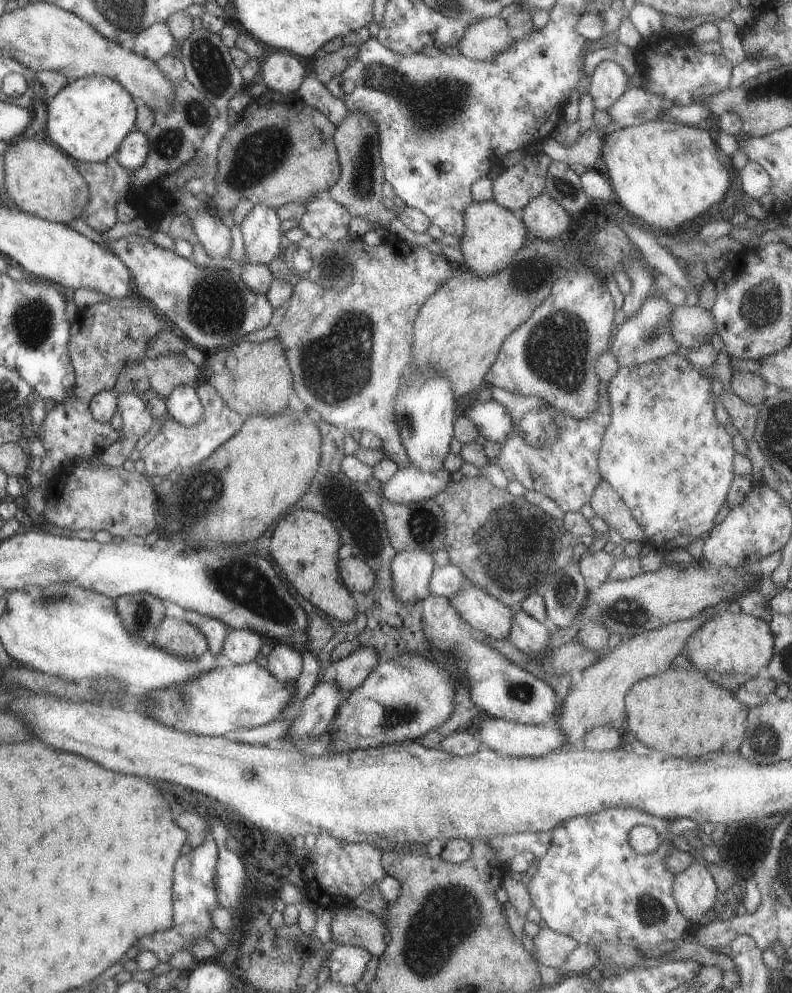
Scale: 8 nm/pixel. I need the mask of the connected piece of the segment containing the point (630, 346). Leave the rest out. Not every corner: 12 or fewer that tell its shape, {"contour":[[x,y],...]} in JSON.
{"contour":[[647,297],[624,319],[607,349],[620,367],[676,353],[668,314]]}

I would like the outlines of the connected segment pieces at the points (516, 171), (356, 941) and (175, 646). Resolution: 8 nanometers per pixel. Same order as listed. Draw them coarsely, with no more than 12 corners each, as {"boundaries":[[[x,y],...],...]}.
{"boundaries":[[[528,154],[493,181],[491,200],[520,214],[544,191],[551,162]],[[360,908],[332,911],[331,940],[386,951],[386,926]],[[165,616],[153,644],[189,659],[208,650],[193,624]]]}

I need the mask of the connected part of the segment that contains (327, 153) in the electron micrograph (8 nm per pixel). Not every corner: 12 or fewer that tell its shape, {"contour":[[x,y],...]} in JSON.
{"contour":[[298,92],[252,98],[218,148],[218,217],[340,178],[335,125]]}

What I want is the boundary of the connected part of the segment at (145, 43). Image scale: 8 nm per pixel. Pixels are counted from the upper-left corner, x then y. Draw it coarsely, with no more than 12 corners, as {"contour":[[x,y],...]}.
{"contour":[[165,21],[136,36],[134,54],[157,62],[176,41]]}

